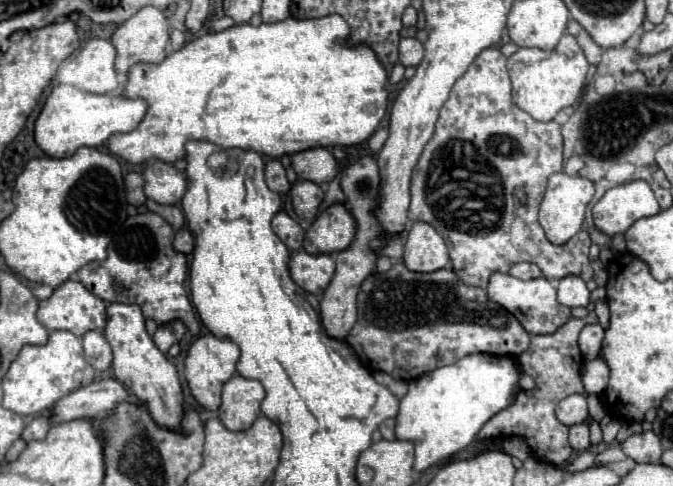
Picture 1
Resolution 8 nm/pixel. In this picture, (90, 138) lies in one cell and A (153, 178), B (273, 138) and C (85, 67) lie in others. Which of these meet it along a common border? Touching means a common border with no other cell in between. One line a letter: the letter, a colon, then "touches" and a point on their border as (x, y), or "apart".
A: apart
B: touches (138, 123)
C: touches (87, 91)

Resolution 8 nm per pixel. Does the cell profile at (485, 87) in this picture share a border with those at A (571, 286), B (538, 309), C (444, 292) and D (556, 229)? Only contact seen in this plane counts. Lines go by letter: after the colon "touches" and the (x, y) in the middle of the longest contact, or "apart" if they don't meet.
A: touches (574, 275)
B: touches (493, 273)
C: touches (465, 282)
D: touches (541, 224)

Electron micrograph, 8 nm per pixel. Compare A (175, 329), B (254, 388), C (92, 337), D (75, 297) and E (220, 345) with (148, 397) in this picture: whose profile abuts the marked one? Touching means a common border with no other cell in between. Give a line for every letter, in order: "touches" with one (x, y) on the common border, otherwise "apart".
A: touches (157, 345)
B: apart
C: touches (111, 350)
D: touches (107, 317)
E: touches (182, 377)

